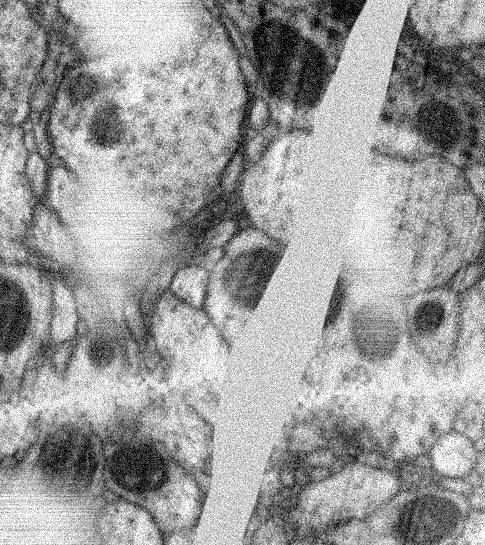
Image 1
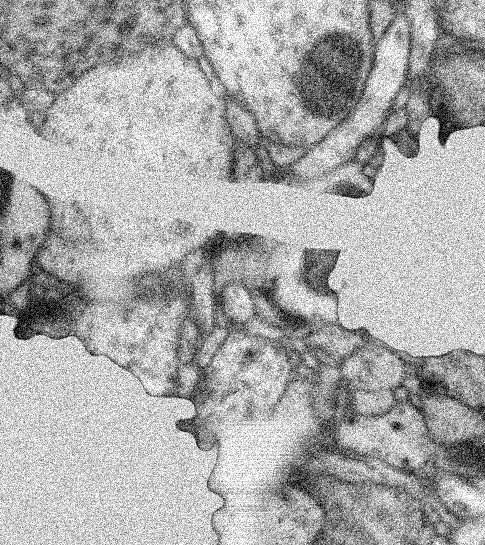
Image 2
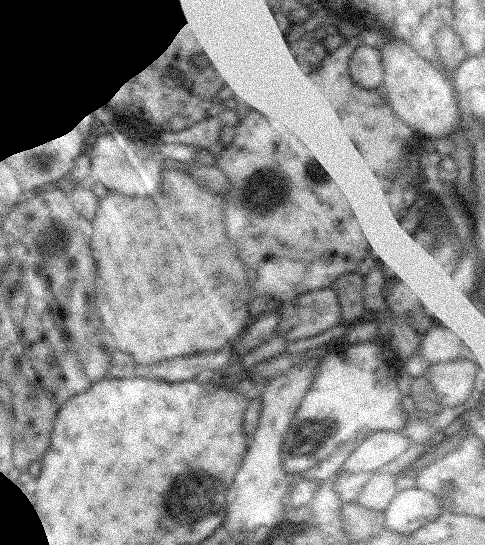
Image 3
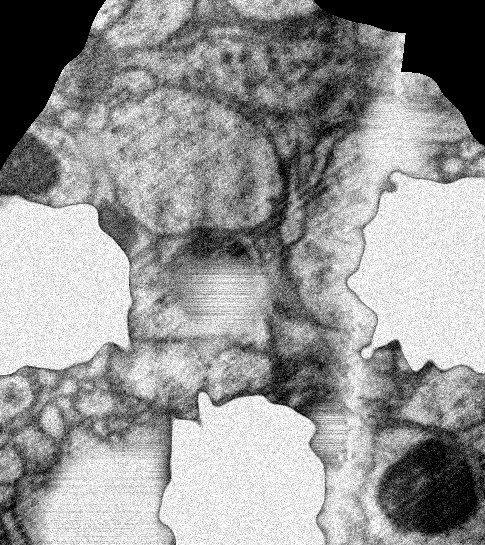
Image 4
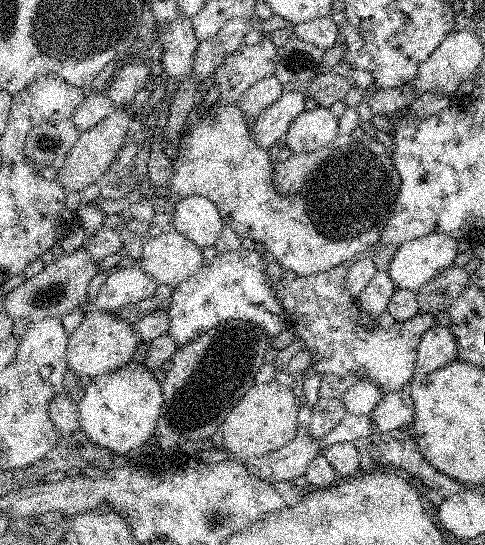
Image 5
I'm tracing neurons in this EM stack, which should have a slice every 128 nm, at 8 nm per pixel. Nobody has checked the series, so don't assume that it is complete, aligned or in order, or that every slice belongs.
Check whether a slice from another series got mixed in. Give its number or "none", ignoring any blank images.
5

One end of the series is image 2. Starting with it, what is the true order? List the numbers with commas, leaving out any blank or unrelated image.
2, 3, 1, 4

